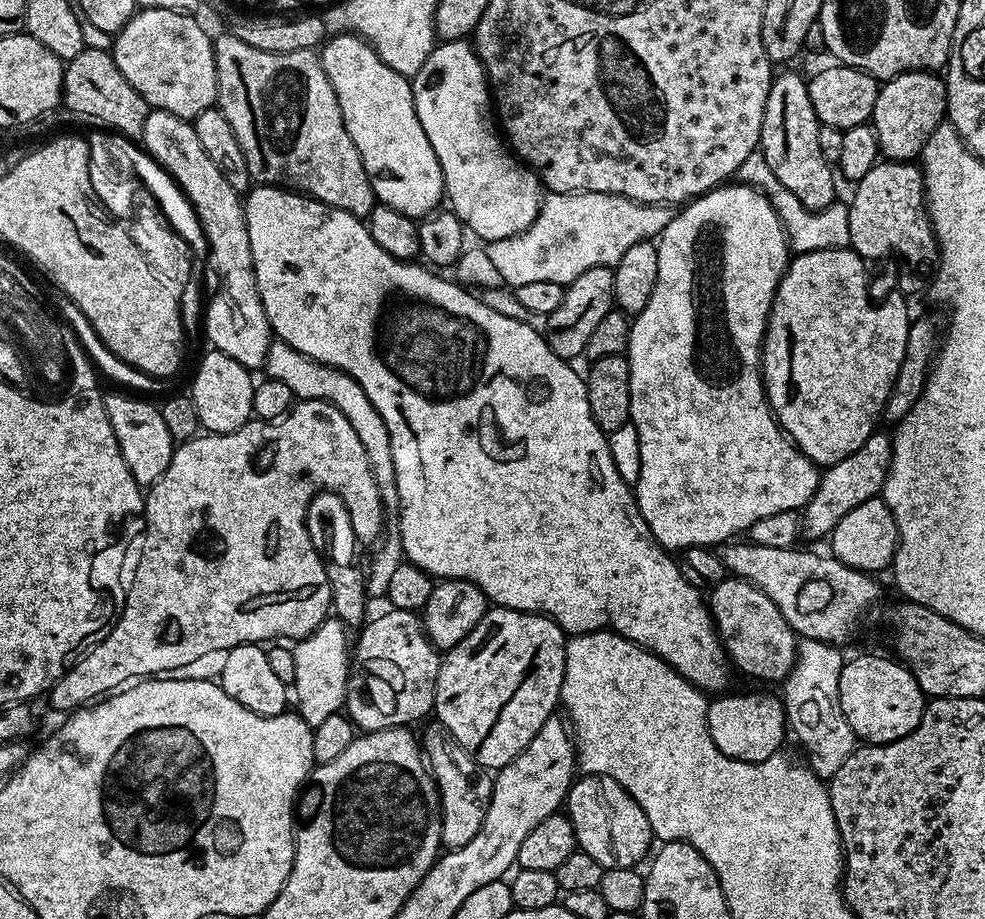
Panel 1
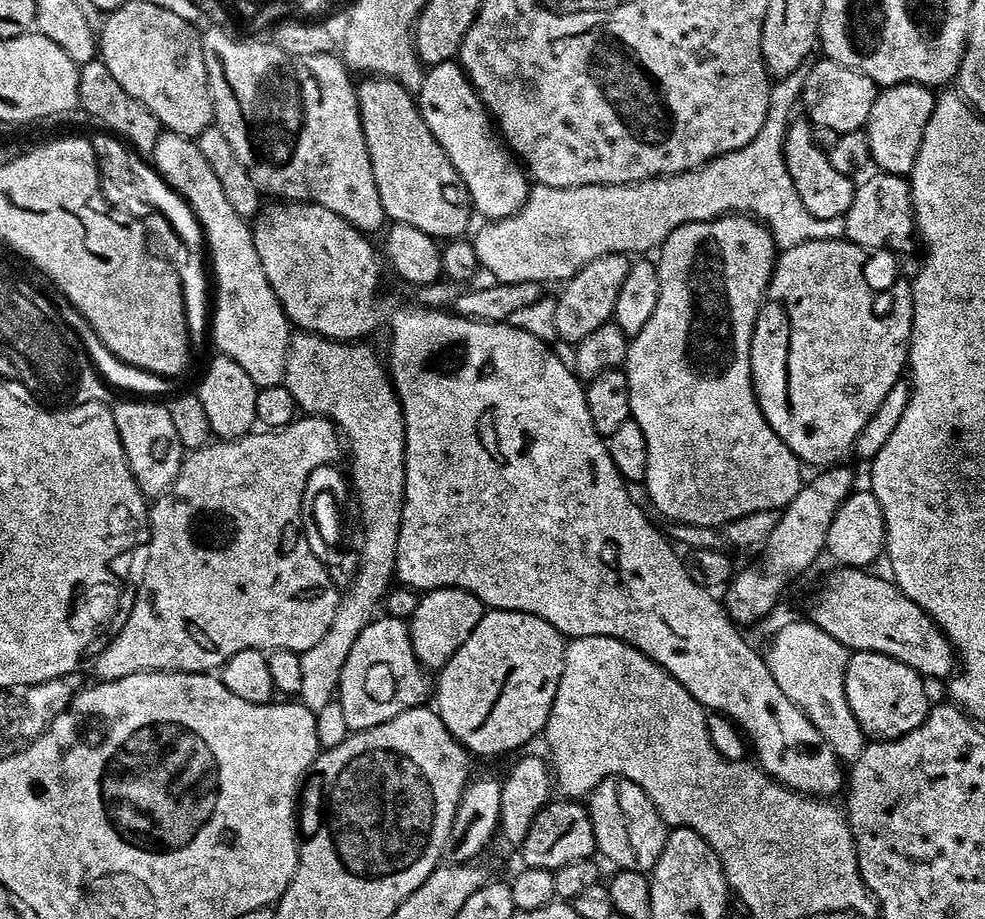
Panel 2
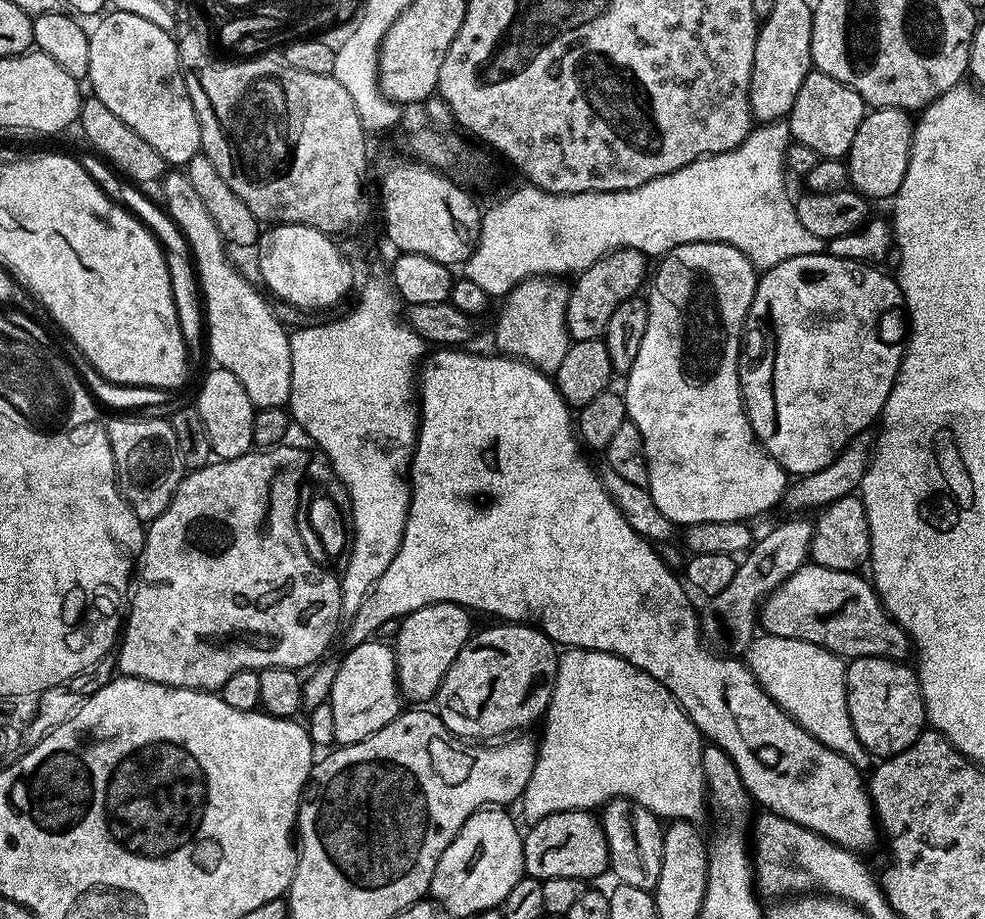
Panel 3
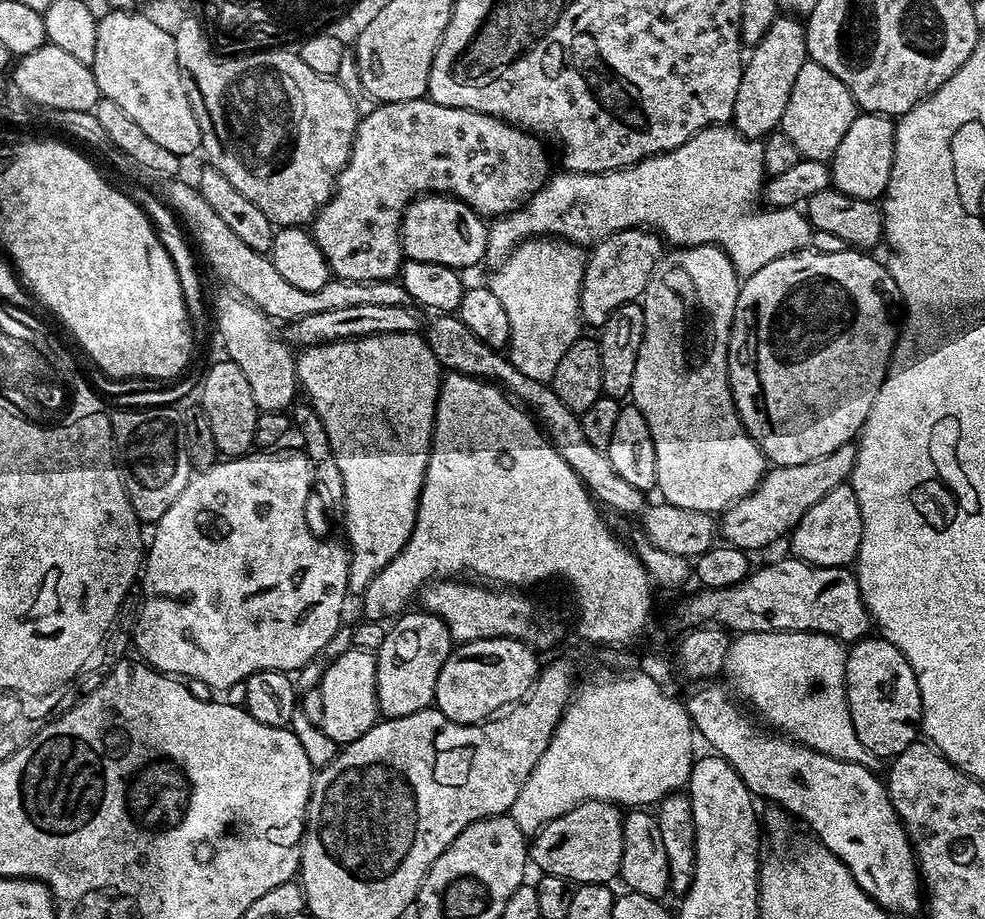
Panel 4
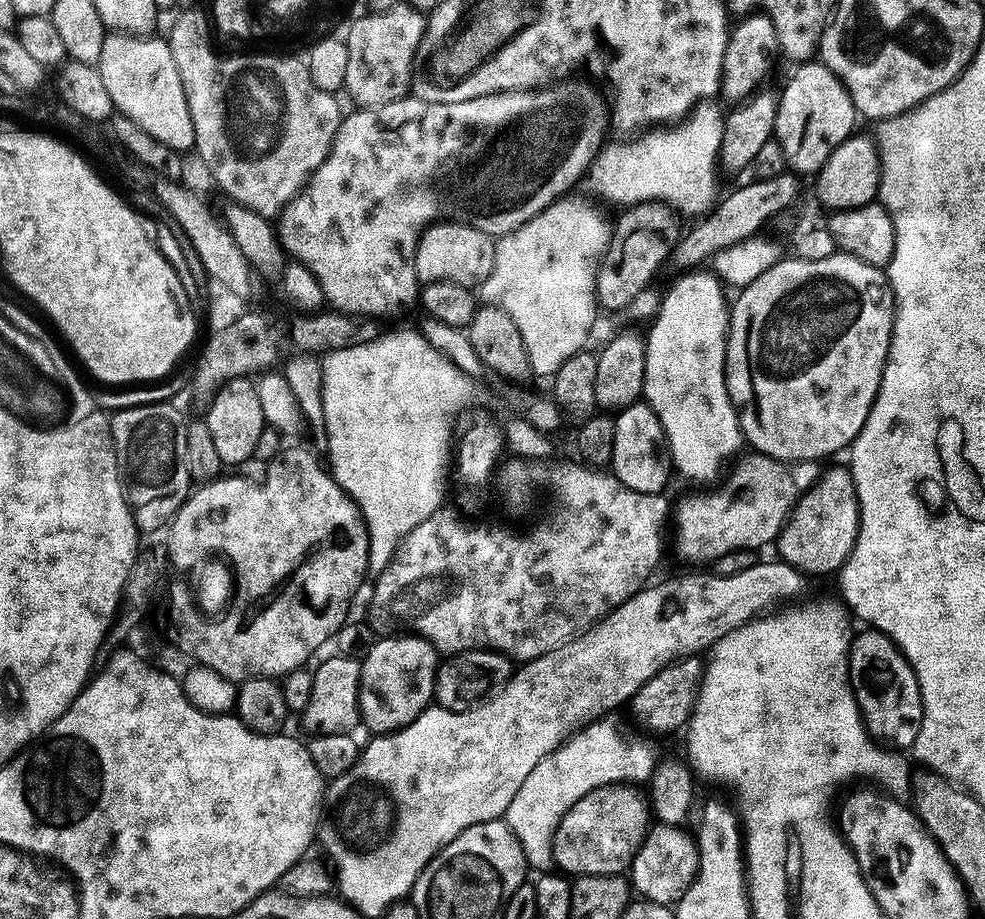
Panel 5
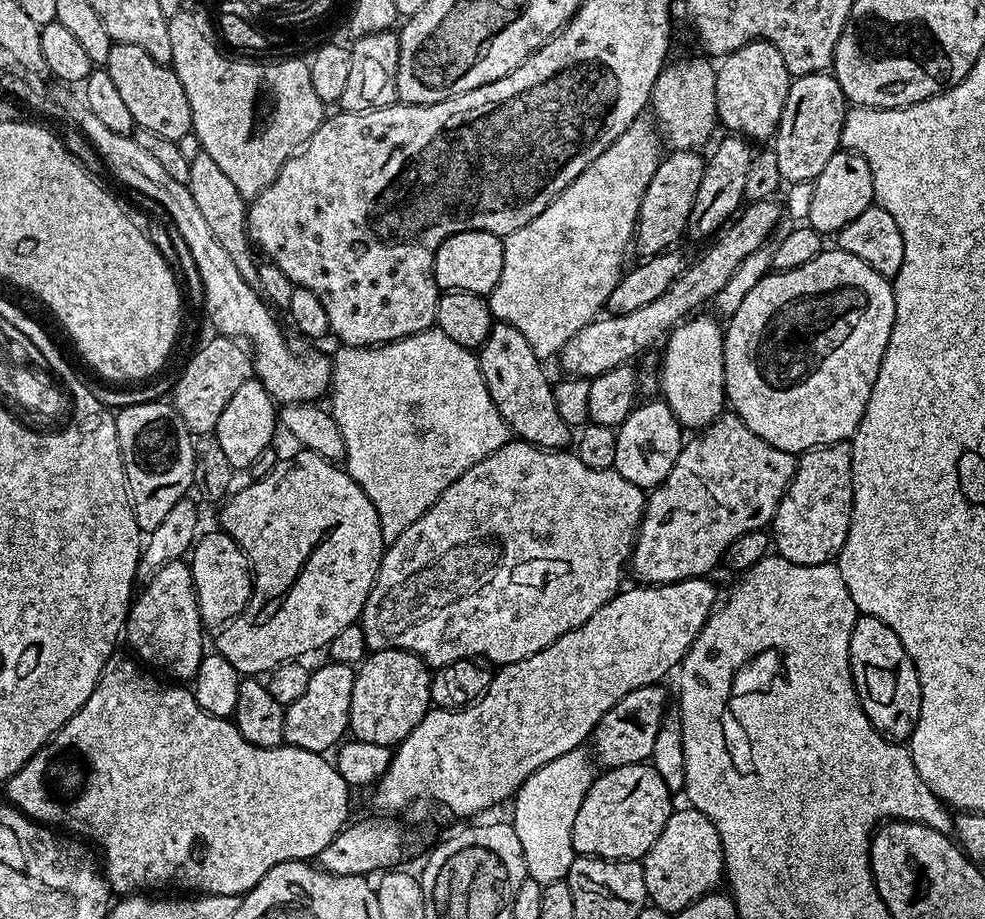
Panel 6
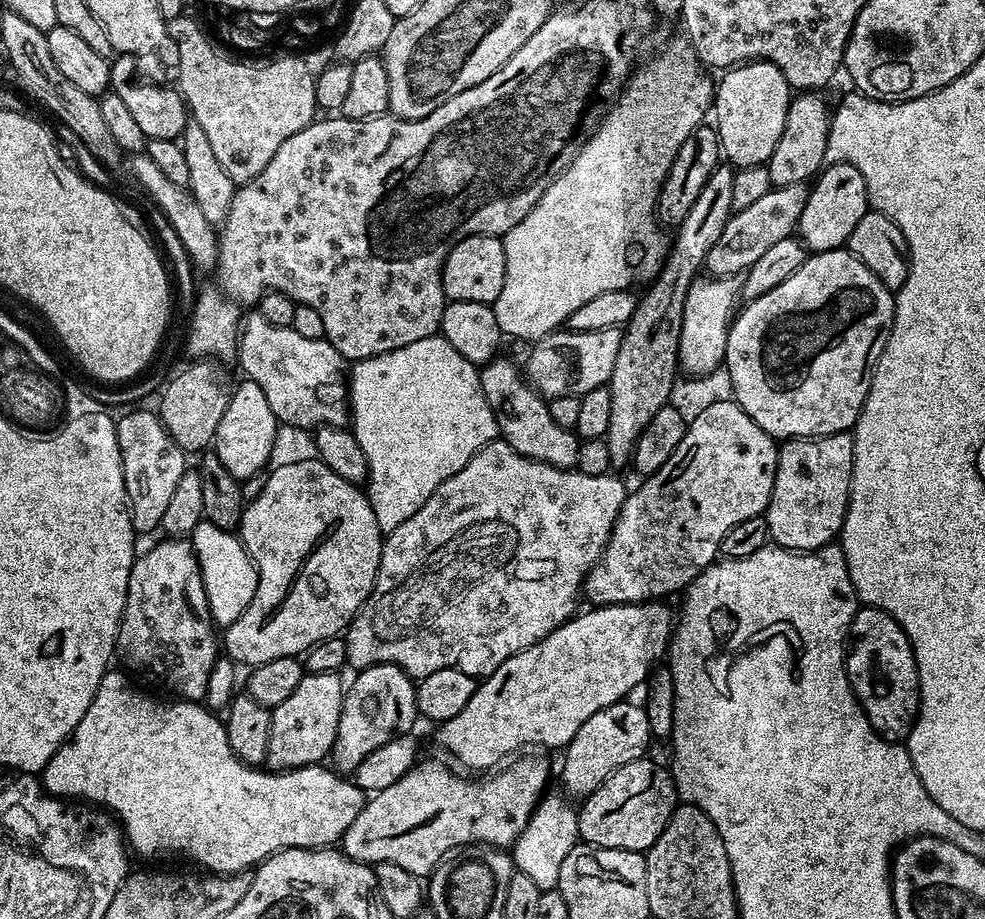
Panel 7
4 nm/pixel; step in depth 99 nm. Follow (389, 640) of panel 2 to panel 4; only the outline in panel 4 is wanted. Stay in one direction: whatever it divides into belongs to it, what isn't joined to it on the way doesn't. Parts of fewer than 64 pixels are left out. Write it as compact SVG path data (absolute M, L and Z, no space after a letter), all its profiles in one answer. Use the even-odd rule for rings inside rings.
M353 646L341 656L331 657L318 687L322 694L322 719L319 725L336 745L352 744L377 723L376 658L371 651Z

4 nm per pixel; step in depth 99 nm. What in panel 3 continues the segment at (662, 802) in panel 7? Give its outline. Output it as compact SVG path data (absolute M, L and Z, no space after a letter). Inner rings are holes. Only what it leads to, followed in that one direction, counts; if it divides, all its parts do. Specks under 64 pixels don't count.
M582 808L553 813L536 821L528 828L529 832L523 833L524 858L528 862L536 860L534 875L537 880L543 882L559 876L588 880L610 868L604 825L592 816L591 811Z

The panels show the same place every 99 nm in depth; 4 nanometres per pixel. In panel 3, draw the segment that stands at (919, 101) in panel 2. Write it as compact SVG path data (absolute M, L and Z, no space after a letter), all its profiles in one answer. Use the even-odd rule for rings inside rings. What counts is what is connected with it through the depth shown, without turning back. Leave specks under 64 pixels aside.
M889 106L869 111L861 121L856 137L848 149L849 177L861 193L869 197L892 198L899 191L900 184L907 174L911 153L912 122L909 122L908 116L907 111Z

